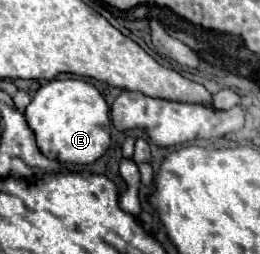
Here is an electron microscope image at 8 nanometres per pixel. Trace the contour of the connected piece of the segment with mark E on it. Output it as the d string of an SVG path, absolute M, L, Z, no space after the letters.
M56 78L56 80L50 80L48 84L44 84L36 92L36 96L28 104L24 116L28 120L28 126L36 134L36 142L38 142L40 152L44 156L48 156L50 160L56 160L60 164L92 164L110 146L110 126L112 126L110 108L106 104L106 100L102 98L102 94L90 82L86 82L82 78Z

